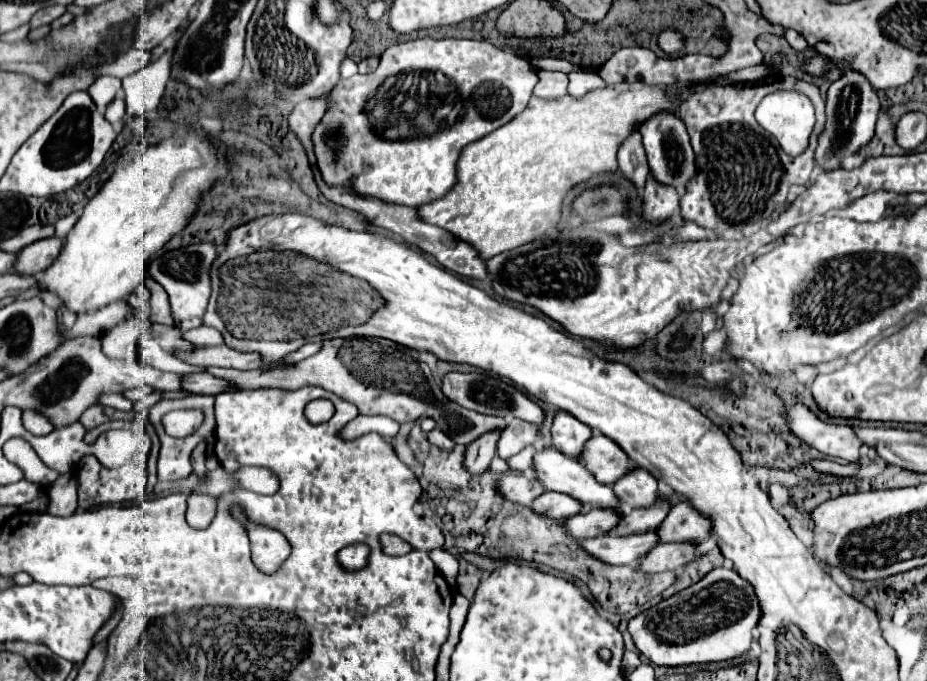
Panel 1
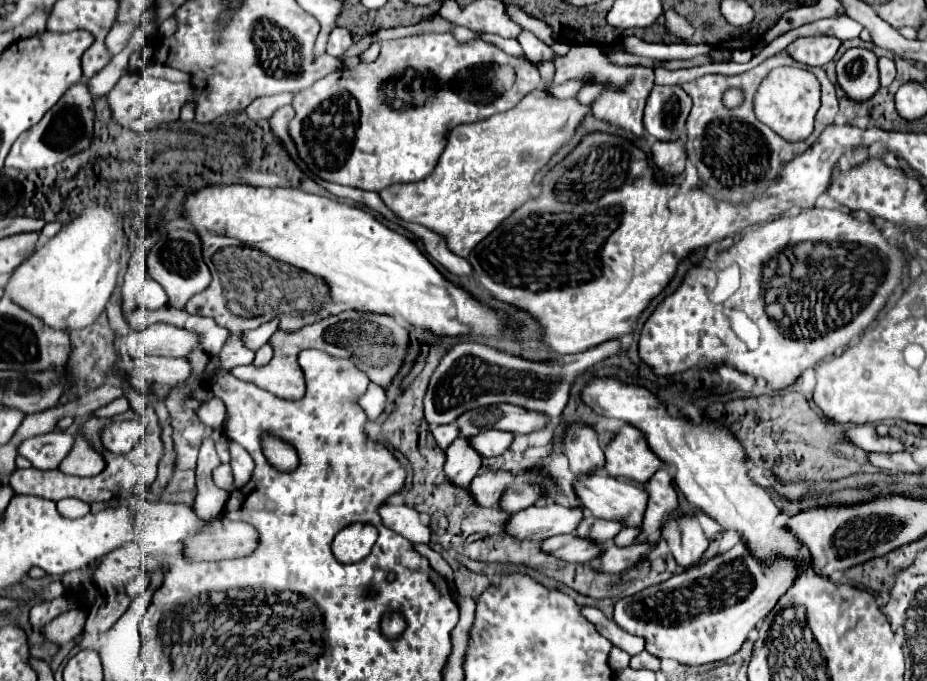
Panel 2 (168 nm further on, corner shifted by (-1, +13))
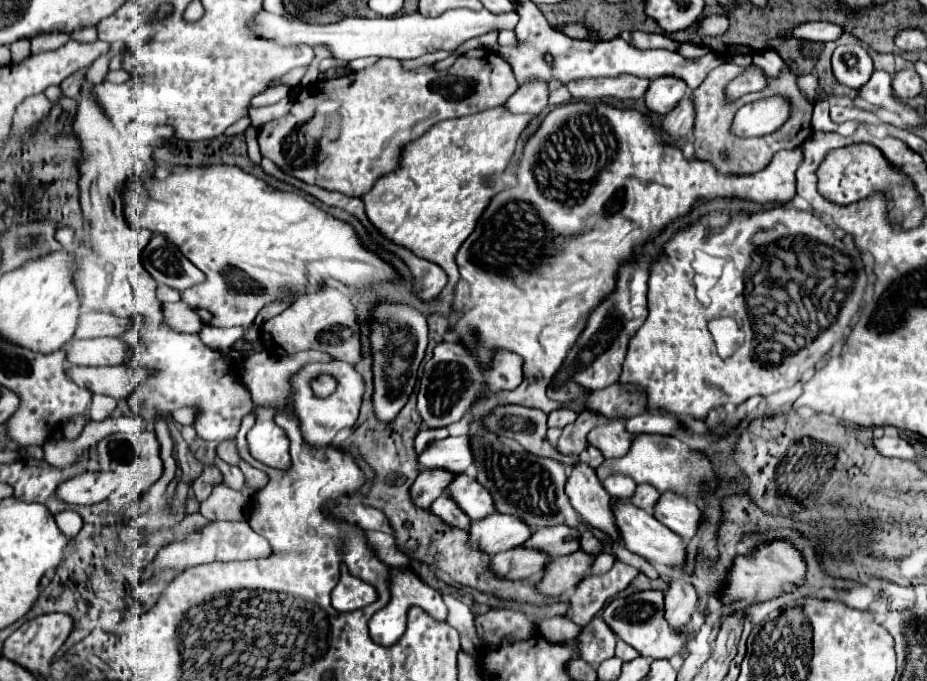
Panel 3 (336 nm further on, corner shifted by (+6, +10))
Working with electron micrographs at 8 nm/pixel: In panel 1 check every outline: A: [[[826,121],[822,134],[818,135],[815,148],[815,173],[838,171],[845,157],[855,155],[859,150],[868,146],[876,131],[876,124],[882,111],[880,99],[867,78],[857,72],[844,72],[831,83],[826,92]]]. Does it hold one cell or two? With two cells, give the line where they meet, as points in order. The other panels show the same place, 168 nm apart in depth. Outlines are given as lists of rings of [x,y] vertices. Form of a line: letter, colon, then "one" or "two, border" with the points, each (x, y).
A: one

